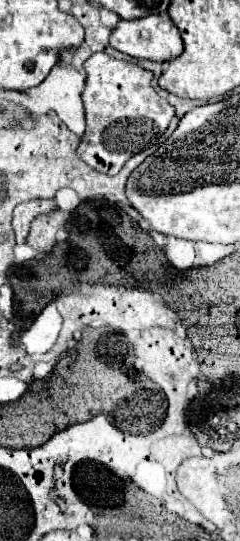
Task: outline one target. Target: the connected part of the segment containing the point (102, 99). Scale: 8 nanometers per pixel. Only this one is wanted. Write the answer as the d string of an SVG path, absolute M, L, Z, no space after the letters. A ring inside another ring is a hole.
M98 52L86 60L86 132L78 146L78 156L104 174L118 174L128 158L154 146L166 132L176 110L152 88L154 74L132 64Z

